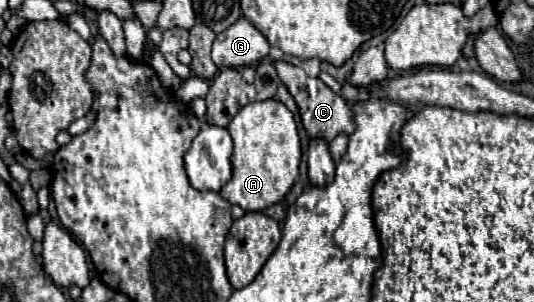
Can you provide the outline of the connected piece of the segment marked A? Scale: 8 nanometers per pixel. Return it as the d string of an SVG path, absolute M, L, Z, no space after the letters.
M278 99L248 103L230 121L228 131L234 141L232 179L220 189L220 195L244 211L264 211L284 199L300 177L302 147L294 113Z

